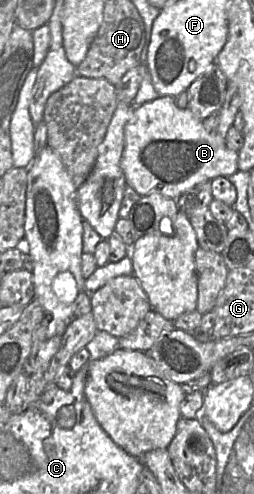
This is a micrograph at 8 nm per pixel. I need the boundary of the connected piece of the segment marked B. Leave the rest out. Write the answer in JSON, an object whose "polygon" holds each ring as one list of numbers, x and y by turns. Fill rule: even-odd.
{"polygon":[[159,96,157,99,134,106,133,115,124,129,125,145,121,157,121,168,127,185,131,186,141,197,150,193,160,193,177,200,192,187,213,179,228,177,238,171,238,152,229,149,225,139,217,132,208,132,203,121,189,109,177,107,174,97]]}

